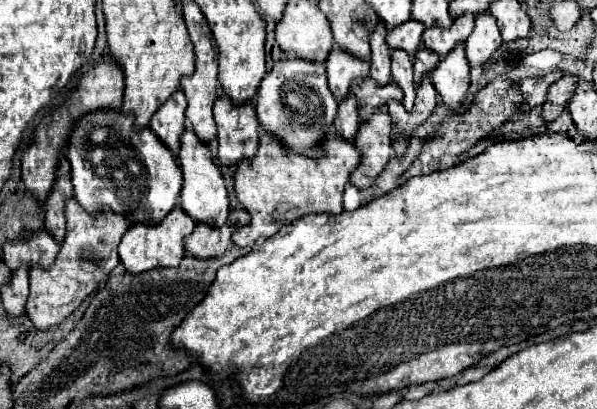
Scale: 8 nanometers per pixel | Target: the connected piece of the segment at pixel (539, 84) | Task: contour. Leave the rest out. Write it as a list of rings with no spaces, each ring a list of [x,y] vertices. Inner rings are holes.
[[[554,71],[554,73],[550,73],[550,75],[540,77],[540,79],[532,79],[532,77],[522,79],[522,81],[518,83],[518,87],[520,87],[520,93],[526,95],[524,105],[526,105],[528,109],[532,109],[532,107],[536,107],[536,105],[542,105],[542,103],[546,101],[546,89],[548,89],[554,81],[558,81],[560,77],[562,77],[562,73],[560,73],[560,71]]]

